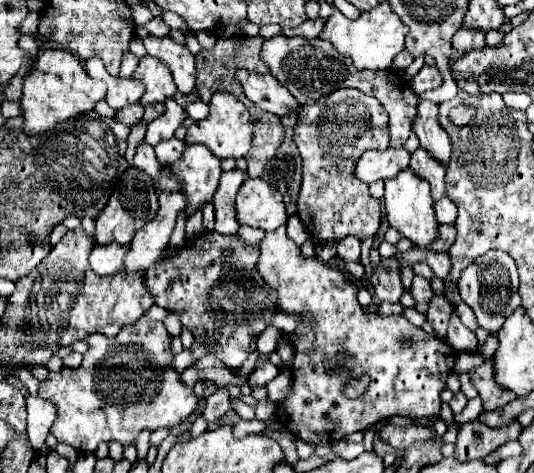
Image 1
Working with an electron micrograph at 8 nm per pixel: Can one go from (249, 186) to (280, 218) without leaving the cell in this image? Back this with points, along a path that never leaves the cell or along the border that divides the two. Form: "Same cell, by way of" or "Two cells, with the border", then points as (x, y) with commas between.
Same cell, by way of (262, 190)

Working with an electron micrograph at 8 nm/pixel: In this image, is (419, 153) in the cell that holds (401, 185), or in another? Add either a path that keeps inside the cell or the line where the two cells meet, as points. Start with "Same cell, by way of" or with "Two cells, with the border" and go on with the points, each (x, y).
Two cells, with the border (409, 167), (411, 171), (415, 172), (415, 175), (420, 175), (423, 179), (427, 180), (431, 188), (433, 201)

